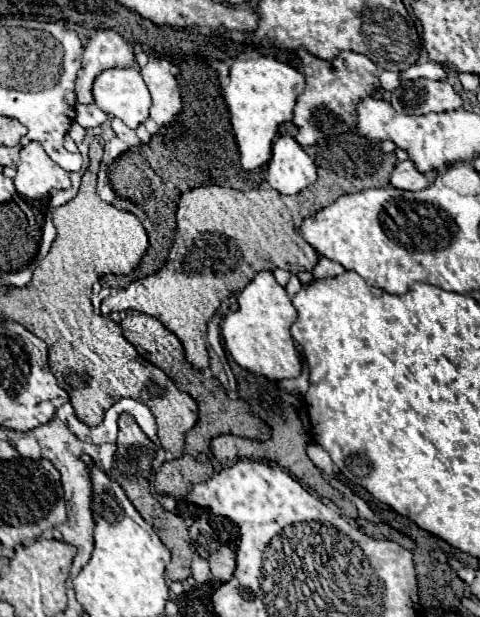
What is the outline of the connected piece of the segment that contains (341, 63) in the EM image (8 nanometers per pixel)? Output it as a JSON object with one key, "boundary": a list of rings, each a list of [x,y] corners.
{"boundary":[[[298,50],[296,54],[304,64],[304,76],[306,76],[306,88],[298,96],[292,118],[292,122],[298,126],[296,134],[298,144],[306,148],[328,136],[352,132],[352,126],[356,122],[356,104],[364,100],[372,90],[380,88],[378,82],[380,70],[376,68],[376,64],[370,58],[354,52],[342,52],[328,62],[312,56],[306,50]]]}

